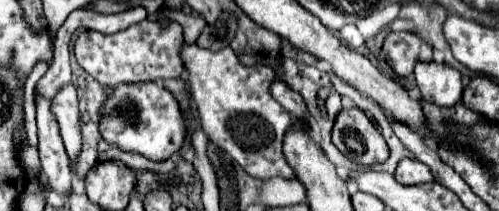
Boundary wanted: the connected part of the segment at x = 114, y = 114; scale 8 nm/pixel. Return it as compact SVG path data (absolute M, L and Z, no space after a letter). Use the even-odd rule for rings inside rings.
M160 84L118 86L102 106L102 138L128 152L138 152L150 160L166 160L176 154L186 138L186 122L176 98Z

